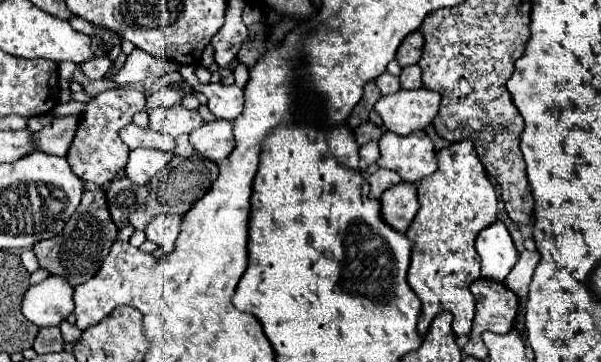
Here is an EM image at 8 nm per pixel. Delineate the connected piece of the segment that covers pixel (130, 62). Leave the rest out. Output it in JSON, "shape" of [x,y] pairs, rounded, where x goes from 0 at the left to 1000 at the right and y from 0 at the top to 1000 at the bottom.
{"shape":[[[221,135],[221,146],[211,157],[208,185],[195,196],[185,218],[191,229],[238,229],[245,213],[268,213],[275,196],[275,169],[265,157],[251,157],[248,146],[235,135]]]}

